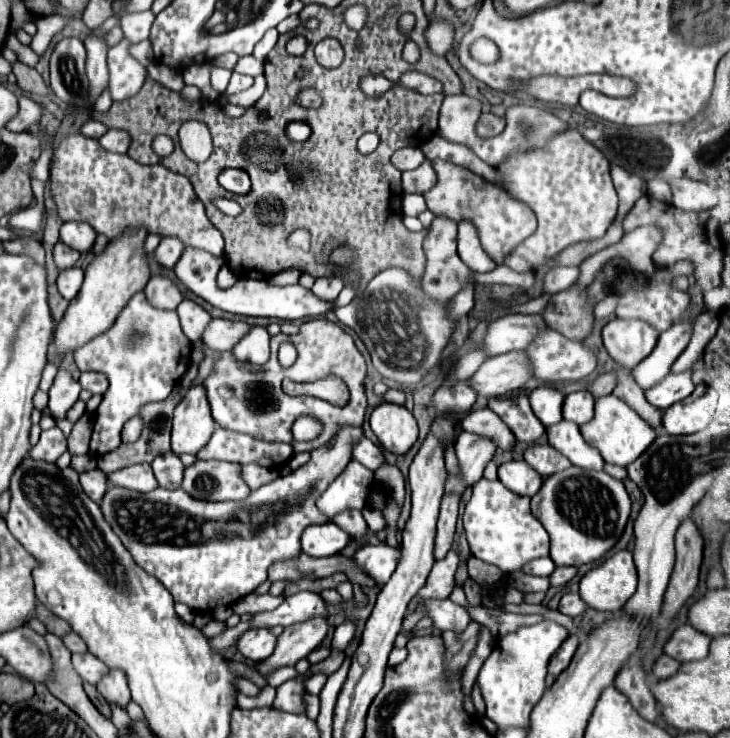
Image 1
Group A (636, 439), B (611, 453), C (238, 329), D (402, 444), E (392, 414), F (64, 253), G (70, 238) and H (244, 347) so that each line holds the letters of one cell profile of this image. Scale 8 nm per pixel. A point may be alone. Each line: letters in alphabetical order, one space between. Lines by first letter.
A B
C
D E
F
G
H

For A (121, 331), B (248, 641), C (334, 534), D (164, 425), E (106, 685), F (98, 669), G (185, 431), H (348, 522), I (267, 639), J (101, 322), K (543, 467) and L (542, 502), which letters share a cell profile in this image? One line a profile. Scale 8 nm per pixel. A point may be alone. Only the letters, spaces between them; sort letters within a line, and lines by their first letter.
A
B I
C
D
E
F
G
H
J
K
L

